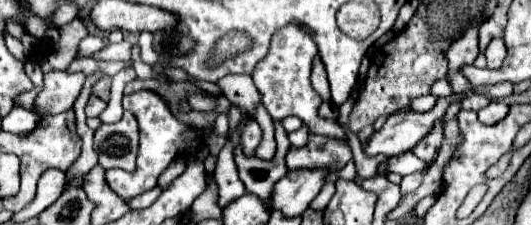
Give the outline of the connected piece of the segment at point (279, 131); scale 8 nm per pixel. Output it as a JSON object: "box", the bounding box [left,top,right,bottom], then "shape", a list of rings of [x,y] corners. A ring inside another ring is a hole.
{"box":[235,121,290,203],"shape":[[[273,121],[275,129],[275,140],[277,142],[277,151],[271,161],[261,161],[257,157],[245,157],[241,147],[235,149],[235,161],[239,167],[239,177],[245,183],[246,191],[255,193],[259,199],[265,203],[271,199],[275,183],[289,171],[285,167],[285,155],[290,148],[288,133],[285,131],[280,121]],[[271,181],[269,185],[261,185]]]}

